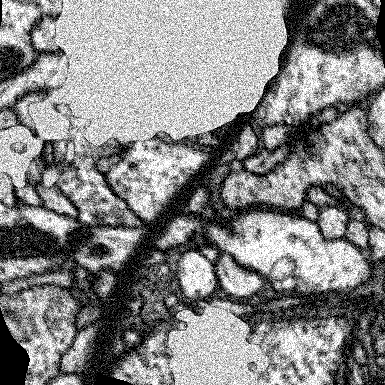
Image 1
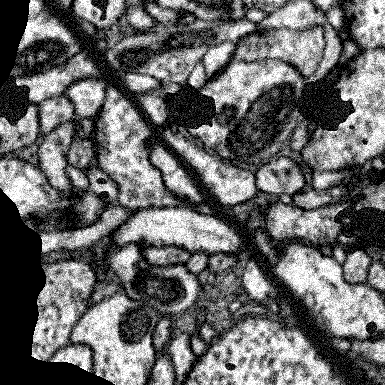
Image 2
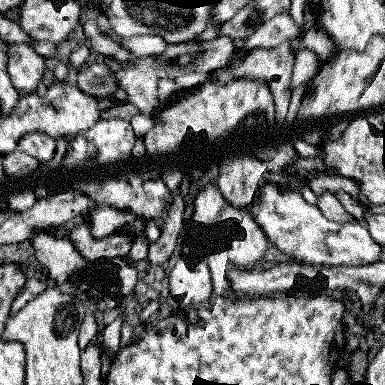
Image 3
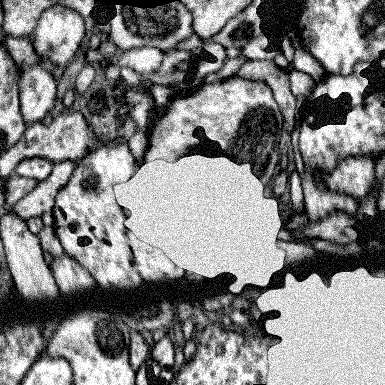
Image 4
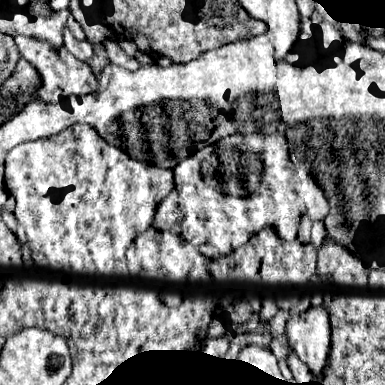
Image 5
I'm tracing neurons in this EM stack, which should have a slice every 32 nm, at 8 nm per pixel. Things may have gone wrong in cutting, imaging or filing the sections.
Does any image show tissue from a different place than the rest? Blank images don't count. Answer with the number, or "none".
5

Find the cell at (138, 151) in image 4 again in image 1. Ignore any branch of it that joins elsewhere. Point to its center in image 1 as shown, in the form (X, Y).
(167, 185)

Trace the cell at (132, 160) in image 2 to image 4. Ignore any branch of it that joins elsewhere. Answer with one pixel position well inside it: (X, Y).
(87, 220)

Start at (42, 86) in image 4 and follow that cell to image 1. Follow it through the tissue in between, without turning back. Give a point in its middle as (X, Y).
(49, 35)

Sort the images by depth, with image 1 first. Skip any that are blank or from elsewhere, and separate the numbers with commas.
1, 2, 3, 4

